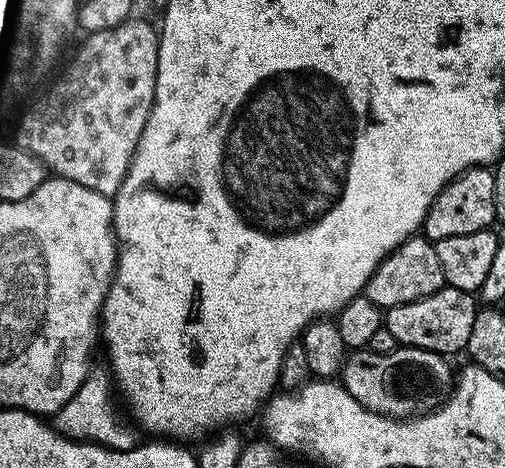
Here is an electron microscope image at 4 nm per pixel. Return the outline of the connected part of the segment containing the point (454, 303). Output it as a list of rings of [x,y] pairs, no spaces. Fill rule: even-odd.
[[[445,285],[420,300],[389,307],[384,314],[384,328],[396,336],[399,346],[415,346],[437,354],[453,356],[457,350],[466,350],[468,336],[472,336],[472,324],[479,307],[474,306],[475,295],[468,290]]]

